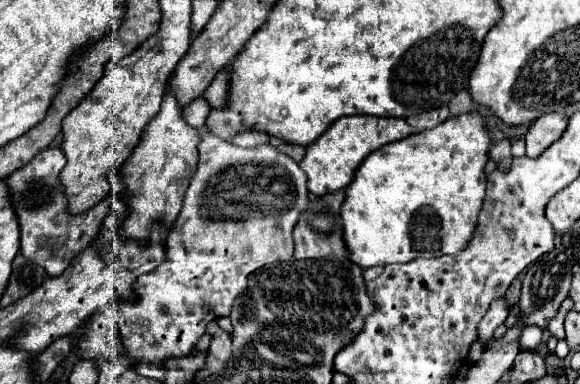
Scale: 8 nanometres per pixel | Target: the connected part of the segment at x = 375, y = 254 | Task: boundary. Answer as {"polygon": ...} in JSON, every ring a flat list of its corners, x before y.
{"polygon":[[466,113,460,117,450,117,448,121,440,123,438,127,430,129,430,131,420,131,414,133,398,143,390,143,386,147,380,147,378,151,370,153,362,165,358,167,358,171,354,173,354,181,346,187,346,199,342,203,342,239,350,251,350,261,356,263,358,267,366,269,366,267,374,267,374,265,390,265,390,263,408,263,412,259,420,259,420,257,440,257,440,255,448,255,448,253,456,253,460,249,466,247,466,243,472,239,472,233,476,229,476,221,478,221,478,213,482,209,482,201,486,195,486,173,484,173,484,165,488,161,488,149,490,149,490,137,484,125,484,119,478,113]]}

